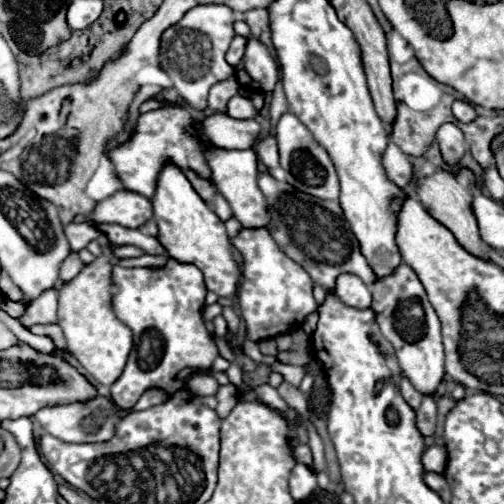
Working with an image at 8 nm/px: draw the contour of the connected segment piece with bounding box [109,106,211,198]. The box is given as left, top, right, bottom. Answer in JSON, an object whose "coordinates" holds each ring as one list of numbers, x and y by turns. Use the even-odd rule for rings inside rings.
{"coordinates":[[167,106,167,108,159,108,153,112,141,114,135,124,135,130,127,138,127,142,109,150,109,160,115,168,121,184,131,192,139,192,139,194,151,198,155,194,157,174,161,172,165,162,173,162,183,170,193,168,195,172,199,172,199,176,211,176,211,172,203,160,203,150,199,148,197,138,189,134,191,120,195,120,193,114,189,112,189,108,183,108,183,106]]}

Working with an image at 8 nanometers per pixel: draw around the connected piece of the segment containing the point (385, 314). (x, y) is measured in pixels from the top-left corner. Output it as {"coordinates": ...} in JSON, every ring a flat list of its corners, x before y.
{"coordinates":[[405,262,399,264,389,276,377,280,371,288,375,320,381,328,381,334,393,344,403,376,419,388,421,394,433,394,439,382,443,380,443,340,441,340,441,322,433,310,427,292,417,278,417,274]]}

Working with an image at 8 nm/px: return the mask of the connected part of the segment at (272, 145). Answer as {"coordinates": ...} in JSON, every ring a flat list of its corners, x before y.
{"coordinates":[[265,136,263,140,257,142,255,146,259,160,267,166,267,168,277,168,279,166,279,150,277,150,277,142,275,136]]}

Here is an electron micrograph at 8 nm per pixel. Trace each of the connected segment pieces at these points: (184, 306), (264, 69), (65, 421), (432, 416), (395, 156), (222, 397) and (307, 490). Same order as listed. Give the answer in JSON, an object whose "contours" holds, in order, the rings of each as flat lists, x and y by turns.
{"contours":[[[169,258,165,266,161,268,121,268,113,266,113,312,115,316,131,328,133,332,133,350,129,354,127,366,123,374,117,378,117,382,111,386,111,396,119,408,131,410,137,400,143,396,145,390,149,388,161,388,167,394,175,394,177,390,183,390,185,382,195,374,195,372,205,372,211,368,213,360,217,358,217,346,207,332,203,324,201,310,205,306,205,280,203,272,195,264,183,264,177,262,175,258]],[[249,38,245,56,235,68,235,78,243,88,271,92,279,80,279,68,267,48,259,40]],[[97,396,95,400,89,400,87,404,67,404,67,406,47,406,41,408,35,414,35,420,41,424,41,428,63,440,63,442,73,442,73,444,85,444,85,442,105,442,113,436,113,428,117,424,115,416,115,404,103,396]],[[423,396,423,402,417,408,417,428,423,432,423,436,431,436,435,432,435,422,437,422,437,404,431,396]],[[393,142,387,144,387,150,383,152,383,168,385,168,385,174,387,178,397,184,397,186,407,186,413,178,413,168,407,160,407,154,403,154]],[[227,384,227,386,219,386,217,392,217,414,221,418,227,418,227,414,235,408,237,404,237,386,235,384]],[[295,464,289,478,289,490,295,500,305,500,317,488,315,472,305,464]]]}

